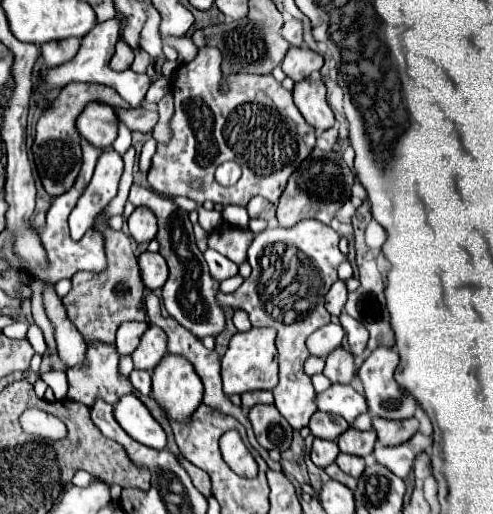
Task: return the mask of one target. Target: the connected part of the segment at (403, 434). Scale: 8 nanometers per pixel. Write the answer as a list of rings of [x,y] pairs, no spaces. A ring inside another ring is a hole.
[[[373,418],[373,428],[375,428],[381,444],[397,446],[397,444],[407,442],[419,430],[419,422],[417,422],[417,418],[409,418],[409,420],[401,420],[401,422]]]

